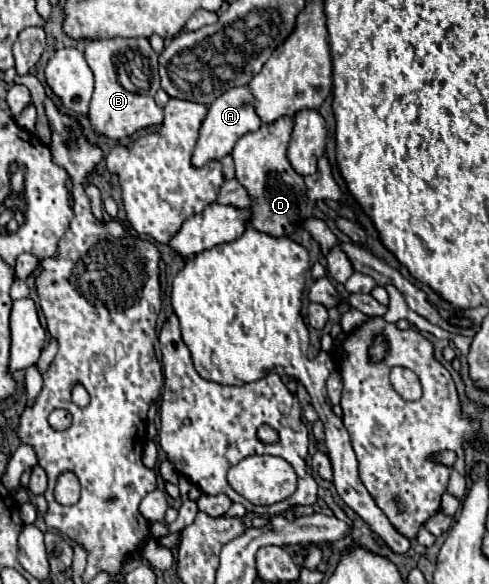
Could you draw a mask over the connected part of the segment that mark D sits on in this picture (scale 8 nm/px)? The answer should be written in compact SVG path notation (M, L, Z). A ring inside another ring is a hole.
M281 116L271 124L263 124L255 132L247 132L233 148L237 180L249 190L253 198L257 198L257 202L249 208L249 226L269 236L289 236L299 226L299 222L313 216L313 204L307 198L303 176L299 176L287 160L291 132L293 116Z

